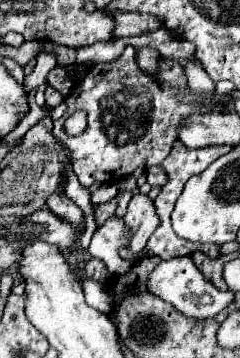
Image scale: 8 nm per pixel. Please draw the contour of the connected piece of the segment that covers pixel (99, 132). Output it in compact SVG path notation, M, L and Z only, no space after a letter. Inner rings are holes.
M117 62L111 64L95 64L91 66L81 82L75 82L69 98L67 98L67 112L63 118L55 120L55 128L53 134L71 150L71 158L73 158L73 170L79 178L79 182L83 186L91 186L95 180L101 182L117 182L123 176L131 174L135 168L149 168L155 164L161 164L167 154L171 152L171 144L175 142L177 134L179 134L179 124L193 116L193 114L209 114L211 106L189 106L185 102L175 100L175 94L171 88L161 86L157 80L153 80L151 84L137 84L137 76L141 70L133 70L127 66L119 66ZM77 110L85 110L87 112L87 130L79 136L69 136L65 134L65 120L77 112Z

